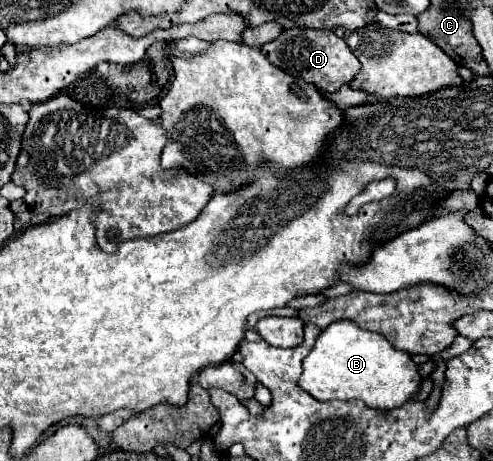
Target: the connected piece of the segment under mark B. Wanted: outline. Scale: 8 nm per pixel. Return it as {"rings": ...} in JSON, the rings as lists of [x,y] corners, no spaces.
{"rings":[[[336,321],[318,335],[314,349],[302,361],[302,375],[298,379],[298,385],[318,401],[360,399],[368,407],[374,407],[374,409],[396,409],[396,407],[412,401],[416,397],[416,393],[420,391],[422,377],[420,377],[418,369],[420,367],[412,361],[412,355],[404,353],[400,349],[394,349],[386,341],[384,335],[360,329],[354,321]]]}

